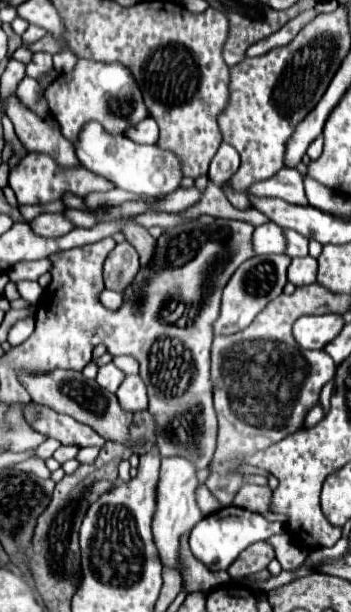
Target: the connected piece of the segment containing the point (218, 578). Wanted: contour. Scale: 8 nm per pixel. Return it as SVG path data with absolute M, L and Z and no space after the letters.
M188 533L180 539L180 563L182 563L182 579L184 589L188 593L202 591L208 593L216 587L222 587L230 581L230 575L226 571L210 571L202 561L196 561L194 553L188 547Z

